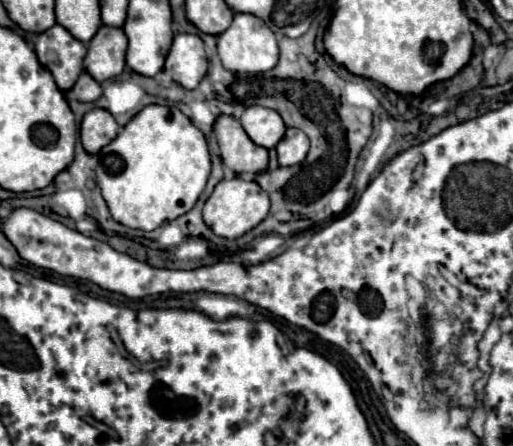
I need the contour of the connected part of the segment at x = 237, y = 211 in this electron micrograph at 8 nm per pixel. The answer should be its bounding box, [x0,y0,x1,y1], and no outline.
[203,177,269,239]

